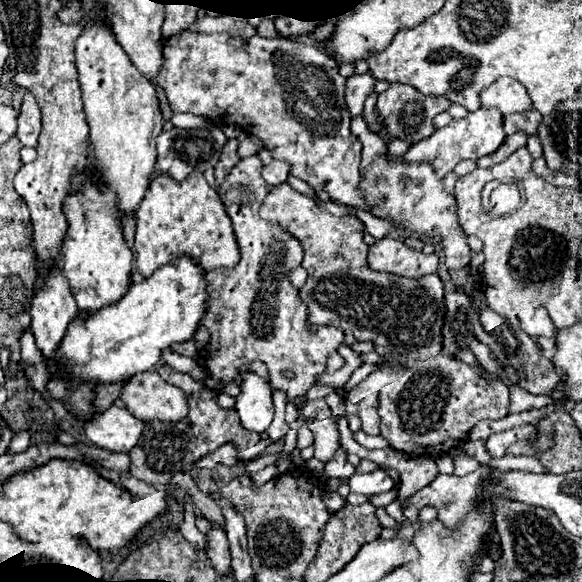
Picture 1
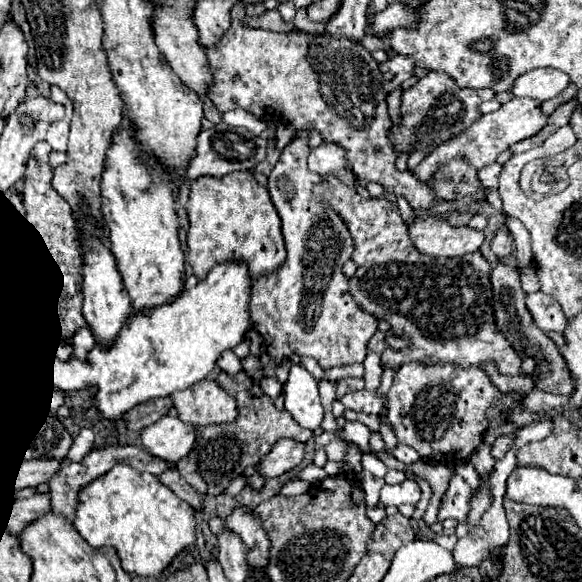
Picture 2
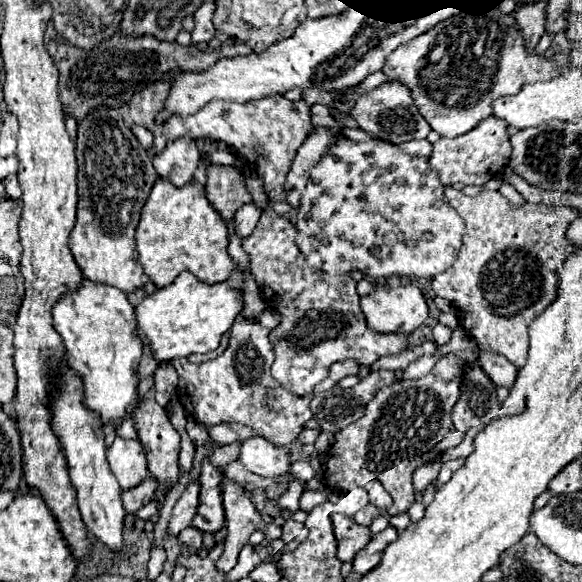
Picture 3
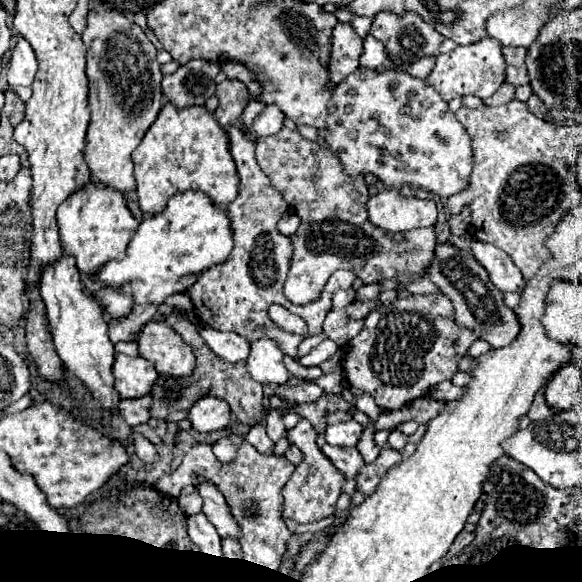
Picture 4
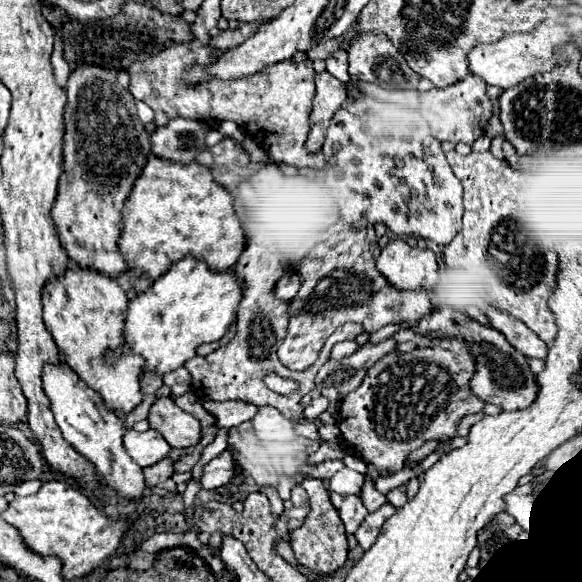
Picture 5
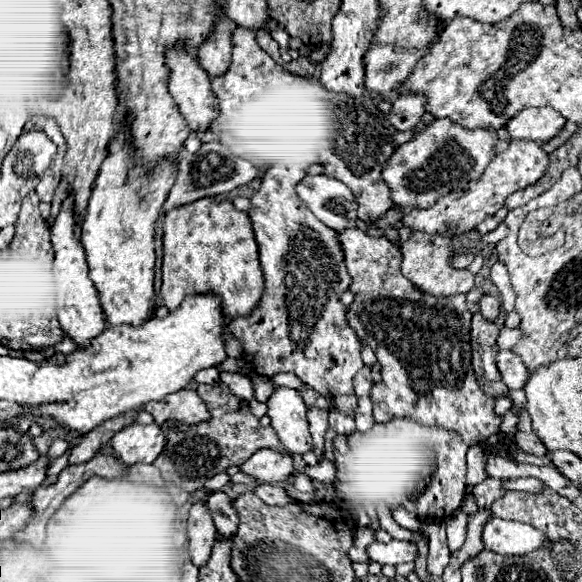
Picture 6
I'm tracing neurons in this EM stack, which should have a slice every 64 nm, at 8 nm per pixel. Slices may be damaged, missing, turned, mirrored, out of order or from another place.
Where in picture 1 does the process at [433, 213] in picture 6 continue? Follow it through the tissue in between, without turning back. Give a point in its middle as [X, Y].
[480, 134]

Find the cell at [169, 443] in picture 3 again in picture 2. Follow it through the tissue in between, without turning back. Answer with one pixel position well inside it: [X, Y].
[206, 403]

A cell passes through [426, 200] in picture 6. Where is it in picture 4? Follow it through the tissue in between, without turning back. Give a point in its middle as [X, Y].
[408, 37]

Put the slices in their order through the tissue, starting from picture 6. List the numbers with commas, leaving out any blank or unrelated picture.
6, 2, 1, 4, 5, 3

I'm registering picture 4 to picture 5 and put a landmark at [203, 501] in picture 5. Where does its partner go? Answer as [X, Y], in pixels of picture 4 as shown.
[187, 450]

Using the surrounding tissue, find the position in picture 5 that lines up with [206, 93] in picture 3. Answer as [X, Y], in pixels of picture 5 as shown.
[213, 77]

